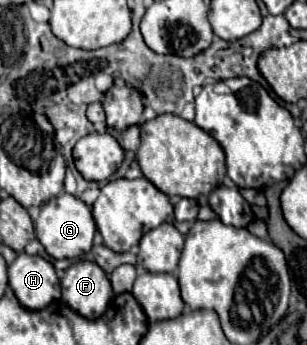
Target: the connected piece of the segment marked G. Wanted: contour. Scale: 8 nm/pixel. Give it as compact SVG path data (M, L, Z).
M69 193L57 195L57 199L51 199L49 203L41 205L41 213L35 221L35 233L41 245L45 247L47 255L53 259L75 259L81 257L85 251L93 247L93 235L95 235L95 221L91 215L91 209L79 201L77 197Z

